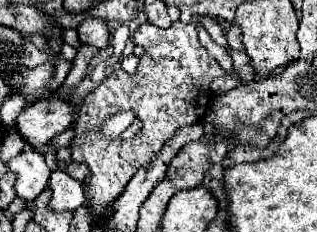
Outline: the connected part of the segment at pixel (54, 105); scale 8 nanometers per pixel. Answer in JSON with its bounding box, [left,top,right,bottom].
[16,97,72,147]

